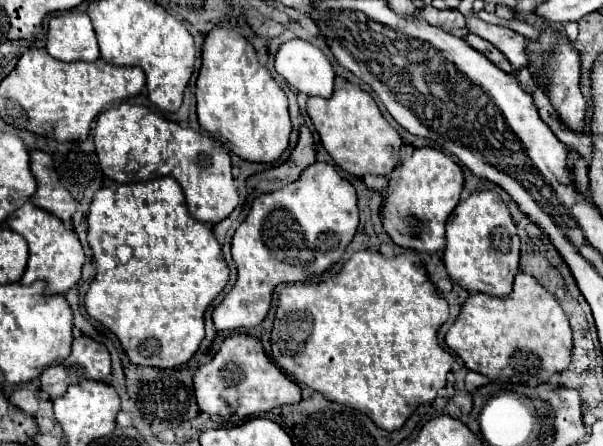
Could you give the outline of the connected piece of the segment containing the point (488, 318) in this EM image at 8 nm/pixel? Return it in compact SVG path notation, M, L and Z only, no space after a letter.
M518 273L514 279L514 289L506 297L492 297L486 293L470 295L458 319L446 333L446 345L464 359L470 371L482 373L490 379L516 377L524 385L538 385L546 383L552 373L568 369L572 355L572 329L556 297L548 293L532 275Z

